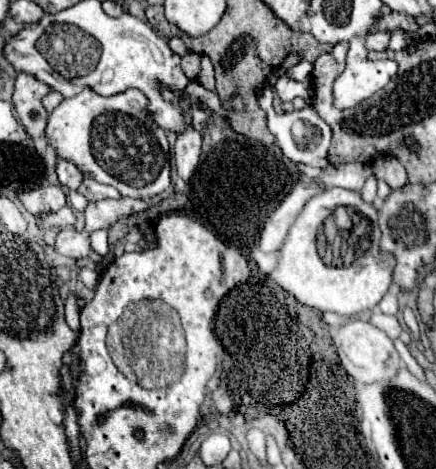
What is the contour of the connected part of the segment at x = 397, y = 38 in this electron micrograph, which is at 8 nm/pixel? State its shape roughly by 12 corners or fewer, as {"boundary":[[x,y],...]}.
{"boundary":[[393,29],[389,47],[401,51],[407,47],[405,31]]}

